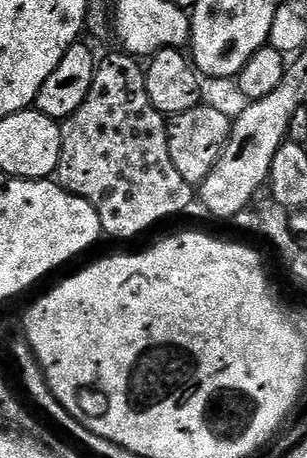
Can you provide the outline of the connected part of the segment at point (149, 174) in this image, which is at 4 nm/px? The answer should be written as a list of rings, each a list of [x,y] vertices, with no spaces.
[[[125,51],[104,56],[98,62],[96,79],[92,79],[92,91],[88,99],[75,113],[61,122],[62,150],[58,160],[56,180],[67,193],[80,199],[88,199],[100,215],[103,234],[110,237],[138,237],[145,229],[182,213],[196,201],[195,186],[189,185],[176,171],[172,163],[172,151],[168,151],[167,118],[148,99],[146,71],[143,62]]]

